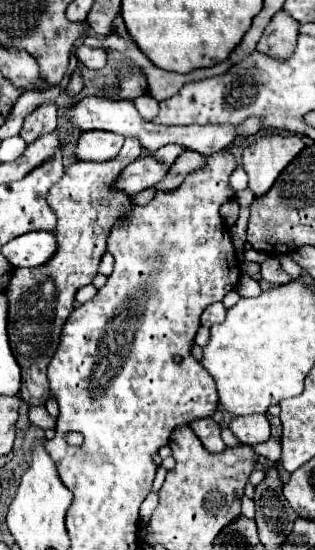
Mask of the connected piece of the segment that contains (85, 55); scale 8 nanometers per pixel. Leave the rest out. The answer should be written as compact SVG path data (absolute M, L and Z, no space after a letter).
M79 46L77 48L77 58L83 62L87 68L101 70L107 64L107 50L105 48L89 48L89 46Z

